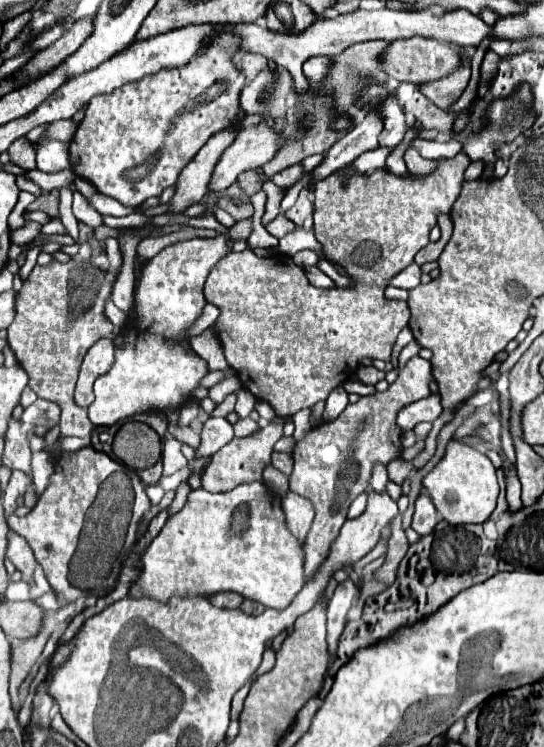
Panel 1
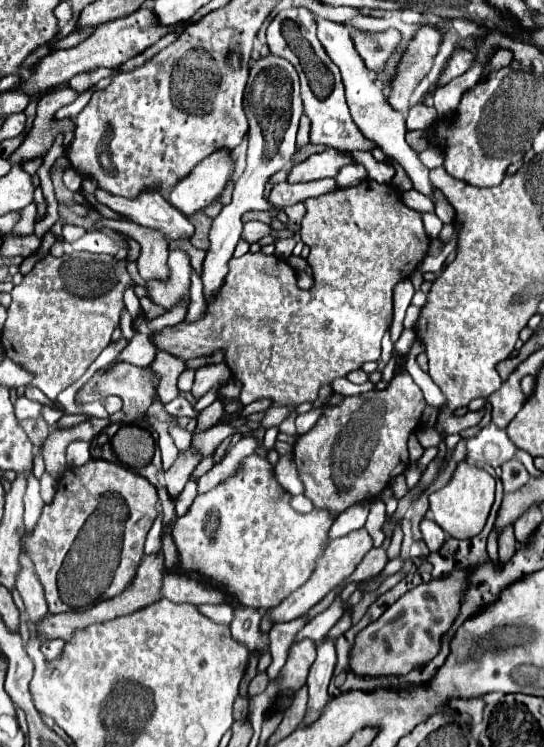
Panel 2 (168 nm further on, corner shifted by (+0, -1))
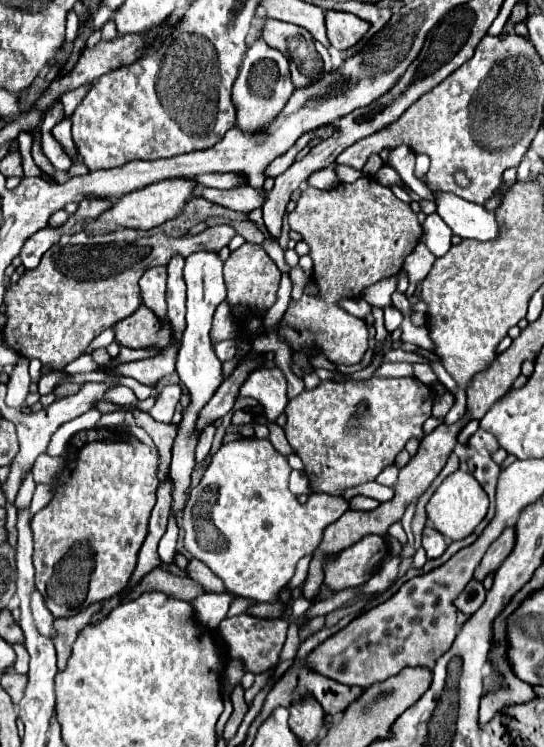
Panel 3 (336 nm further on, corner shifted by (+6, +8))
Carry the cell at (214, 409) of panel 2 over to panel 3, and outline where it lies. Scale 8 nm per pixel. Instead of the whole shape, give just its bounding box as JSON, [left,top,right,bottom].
[131,410,177,482]

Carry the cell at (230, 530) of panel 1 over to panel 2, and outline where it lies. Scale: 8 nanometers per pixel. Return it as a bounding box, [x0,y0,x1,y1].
[171,455,333,609]

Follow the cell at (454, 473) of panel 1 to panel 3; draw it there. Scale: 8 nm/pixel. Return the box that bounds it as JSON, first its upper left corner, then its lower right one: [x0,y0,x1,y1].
[427,468,489,542]

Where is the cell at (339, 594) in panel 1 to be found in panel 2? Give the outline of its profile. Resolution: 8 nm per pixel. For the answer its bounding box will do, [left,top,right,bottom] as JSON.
[303,637,337,725]

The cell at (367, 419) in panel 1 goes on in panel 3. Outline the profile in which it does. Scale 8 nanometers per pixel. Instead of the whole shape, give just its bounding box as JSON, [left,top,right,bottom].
[285,376,435,496]

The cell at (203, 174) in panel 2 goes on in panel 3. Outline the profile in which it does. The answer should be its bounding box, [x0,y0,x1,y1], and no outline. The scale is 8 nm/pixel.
[81,178,197,234]

